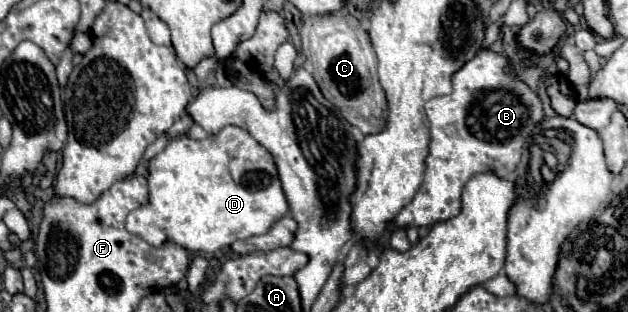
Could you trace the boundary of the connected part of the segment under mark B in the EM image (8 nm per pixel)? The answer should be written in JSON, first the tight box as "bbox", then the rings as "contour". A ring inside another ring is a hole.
{"bbox":[394,49,544,227],"contour":[[[482,49],[452,75],[454,91],[450,95],[428,101],[426,113],[432,133],[428,167],[412,203],[394,217],[398,227],[424,227],[456,217],[456,213],[460,213],[462,187],[476,173],[492,171],[502,179],[514,173],[520,161],[520,147],[524,147],[524,141],[544,119],[544,111],[540,97],[508,67],[508,57],[492,49]]]}

